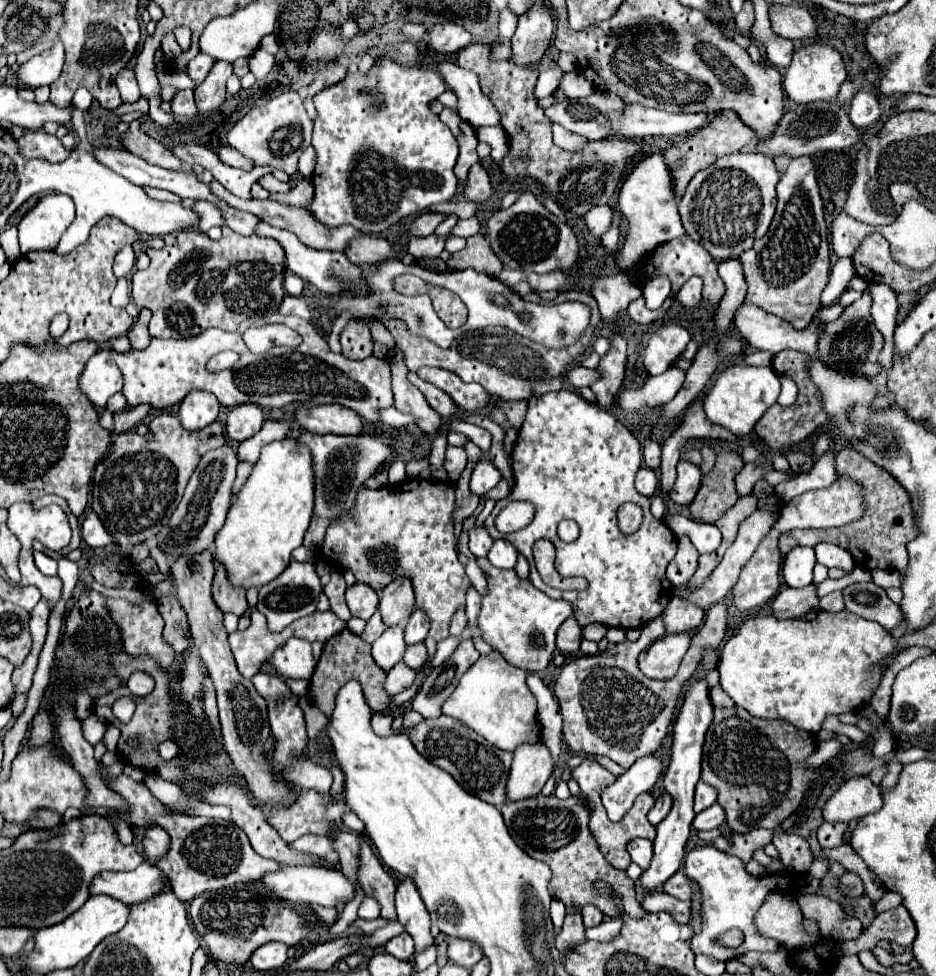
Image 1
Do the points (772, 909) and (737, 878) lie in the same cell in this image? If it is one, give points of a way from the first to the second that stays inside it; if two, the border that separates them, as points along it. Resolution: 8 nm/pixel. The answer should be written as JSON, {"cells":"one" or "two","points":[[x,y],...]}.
{"cells":"two","points":[[782,947],[782,944],[779,944],[776,940],[762,937],[757,932],[754,925],[754,915],[773,892],[777,891],[781,894],[796,896]]}

